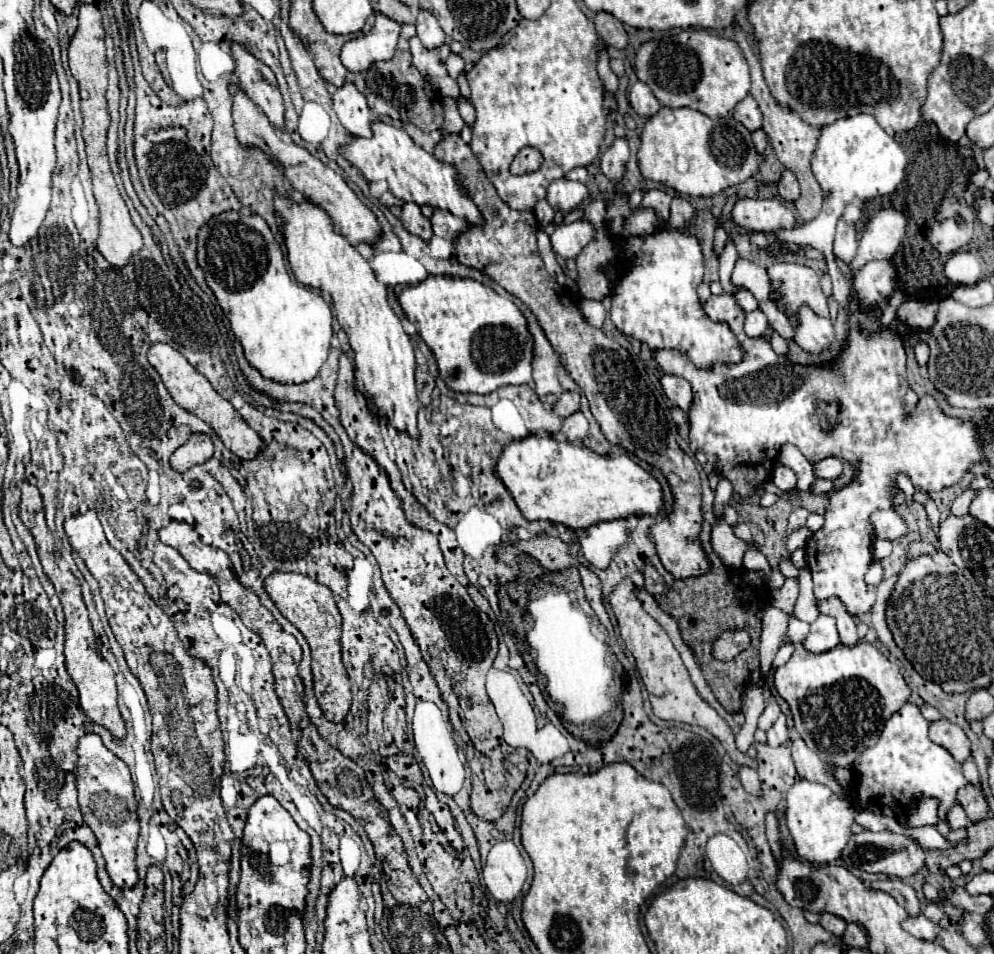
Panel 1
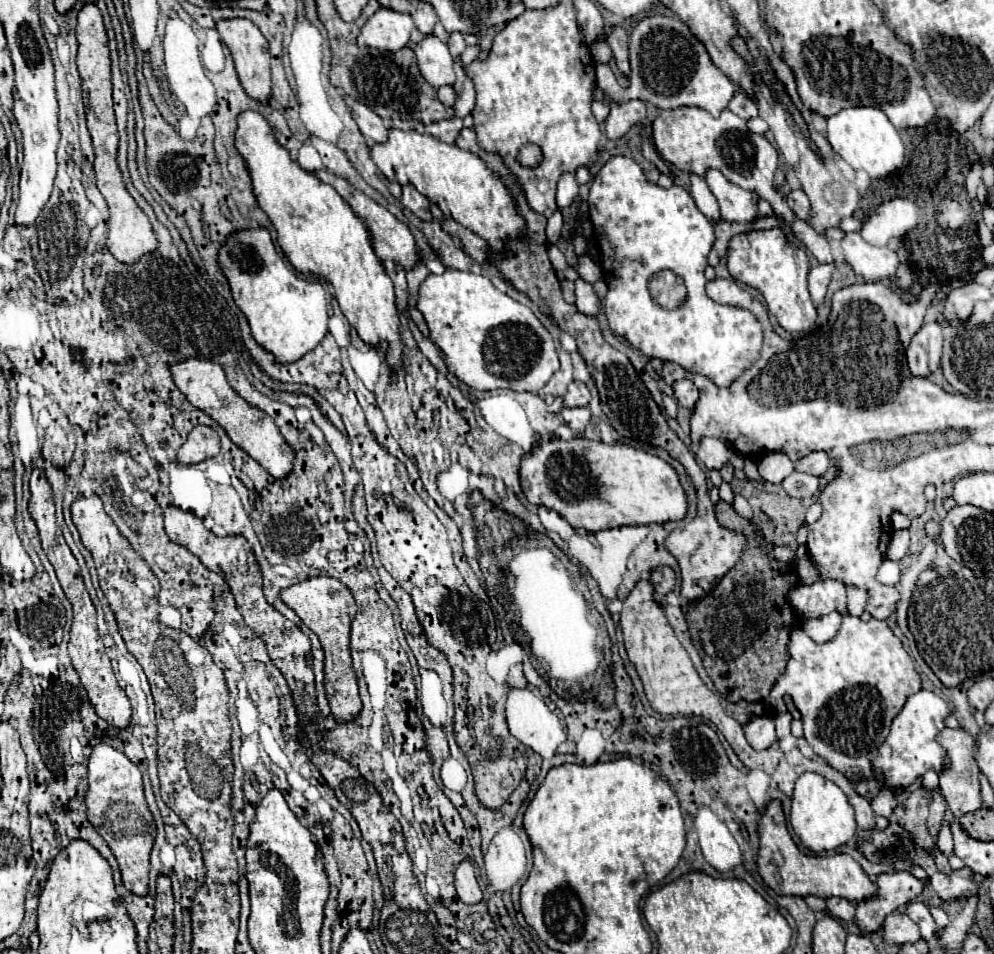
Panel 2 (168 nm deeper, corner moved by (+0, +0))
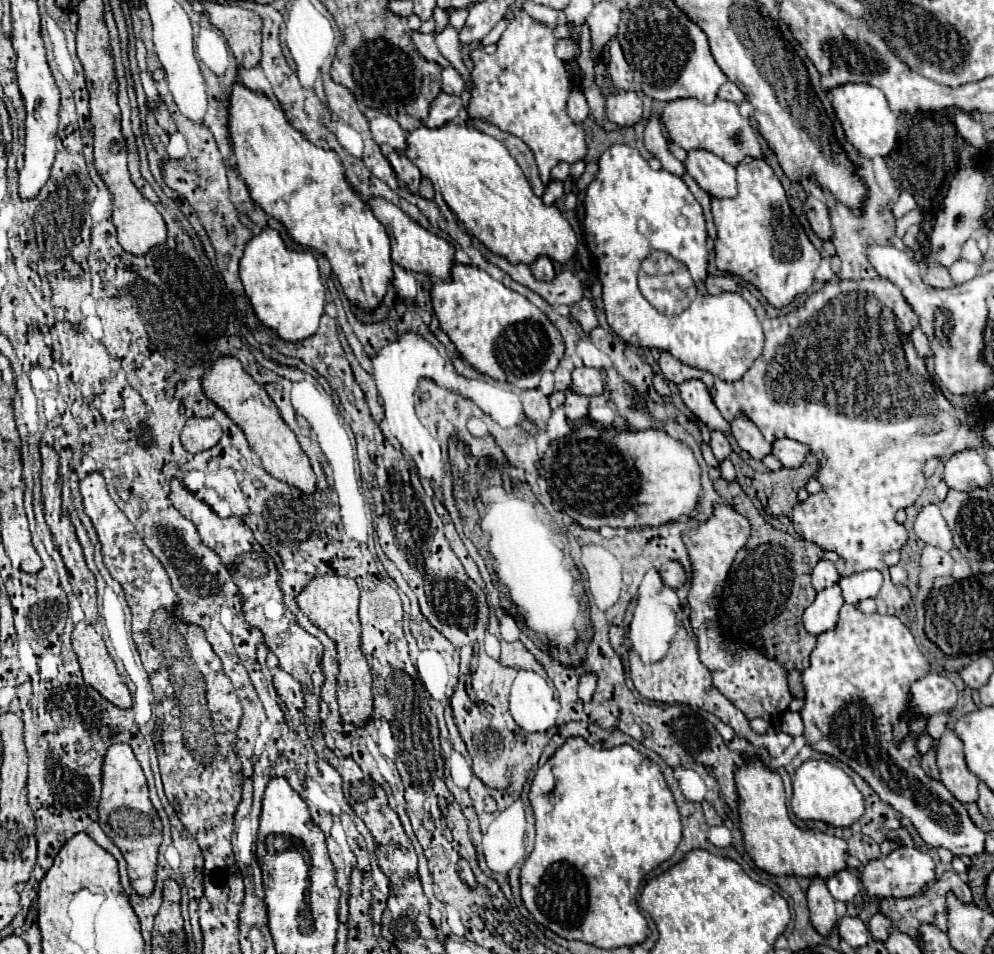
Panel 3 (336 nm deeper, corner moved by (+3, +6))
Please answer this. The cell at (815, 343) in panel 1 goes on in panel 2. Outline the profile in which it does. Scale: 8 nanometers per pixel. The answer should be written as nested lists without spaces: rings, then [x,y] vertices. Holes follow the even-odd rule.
[[[780,228],[738,234],[730,240],[728,270],[732,278],[760,290],[768,310],[788,332],[808,332],[818,318],[818,312],[808,294],[808,282],[806,282],[808,268],[810,262],[806,252],[788,244],[788,238]]]

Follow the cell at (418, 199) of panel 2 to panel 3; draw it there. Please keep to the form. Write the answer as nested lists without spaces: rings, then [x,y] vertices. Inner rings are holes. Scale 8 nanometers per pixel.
[[[395,150],[389,152],[387,158],[389,158],[395,174],[405,182],[405,188],[407,188],[411,194],[419,194],[419,180],[421,180],[419,168],[417,168],[407,156],[403,156],[403,154],[395,152]]]

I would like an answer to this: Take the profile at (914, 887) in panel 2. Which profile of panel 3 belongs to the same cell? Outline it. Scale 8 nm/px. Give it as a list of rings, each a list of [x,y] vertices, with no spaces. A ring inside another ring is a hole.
[[[899,846],[889,856],[883,856],[883,858],[877,858],[877,860],[879,862],[871,860],[861,872],[861,882],[863,882],[869,896],[891,898],[893,888],[897,888],[897,892],[895,892],[897,896],[915,896],[923,890],[925,884],[935,880],[935,862],[933,862],[933,858],[927,852],[921,852],[915,846]]]

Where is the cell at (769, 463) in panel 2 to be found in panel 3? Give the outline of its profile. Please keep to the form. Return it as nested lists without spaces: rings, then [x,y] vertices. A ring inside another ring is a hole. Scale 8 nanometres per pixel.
[[[745,414],[731,420],[731,432],[737,444],[741,446],[741,450],[749,452],[755,460],[761,460],[763,456],[771,454],[771,444],[763,438],[759,428]]]

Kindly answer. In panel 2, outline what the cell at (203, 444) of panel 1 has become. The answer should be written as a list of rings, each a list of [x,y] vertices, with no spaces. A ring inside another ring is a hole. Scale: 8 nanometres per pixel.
[[[196,426],[178,450],[178,464],[198,464],[220,452],[220,438],[210,426]]]

